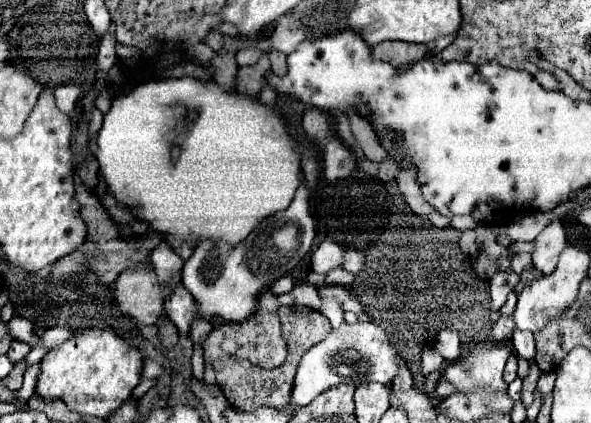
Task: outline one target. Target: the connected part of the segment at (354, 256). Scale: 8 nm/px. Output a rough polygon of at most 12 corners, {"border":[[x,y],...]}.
{"border":[[348,249],[342,259],[342,269],[358,273],[364,255]]}

